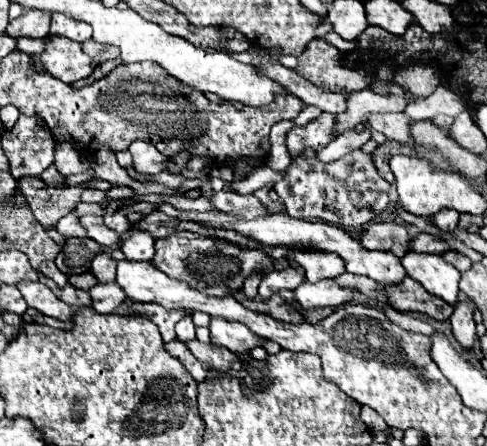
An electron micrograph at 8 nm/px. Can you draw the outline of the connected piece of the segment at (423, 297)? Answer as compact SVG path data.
M407 277L399 285L385 287L389 305L393 305L399 311L419 311L433 319L445 321L451 317L457 305L449 305L443 299L437 299L435 295L429 295L421 283Z

